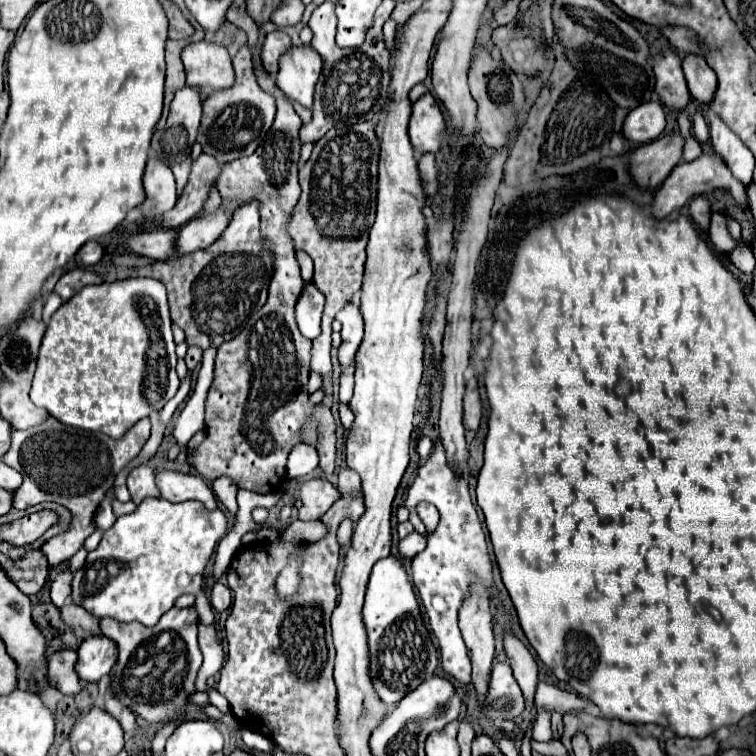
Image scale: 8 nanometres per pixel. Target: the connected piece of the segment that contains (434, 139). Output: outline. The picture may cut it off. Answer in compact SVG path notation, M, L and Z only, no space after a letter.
M425 93L413 103L409 121L411 145L417 153L437 153L441 145L441 131L445 129L443 113L431 93Z

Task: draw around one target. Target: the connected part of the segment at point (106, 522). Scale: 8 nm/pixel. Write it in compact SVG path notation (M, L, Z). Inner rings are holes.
M107 495L103 499L103 503L101 503L101 507L95 513L95 525L97 525L97 529L105 531L105 529L109 529L115 523L115 519L117 519L117 515L113 513L113 509L111 509L111 497Z

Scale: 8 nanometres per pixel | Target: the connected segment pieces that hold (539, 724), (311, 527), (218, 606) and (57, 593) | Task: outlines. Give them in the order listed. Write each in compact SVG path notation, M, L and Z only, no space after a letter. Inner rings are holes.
M541 711L541 713L535 717L533 739L535 739L535 741L549 741L549 739L551 739L551 725L549 725L549 713L547 713L547 711Z
M297 519L280 534L279 538L282 542L315 542L323 538L326 533L327 528L320 521L301 521Z
M217 581L217 583L211 587L209 603L211 603L211 607L213 607L217 613L227 611L229 605L231 605L231 591L229 591L229 587L227 587L225 583L219 583L219 581Z
M61 571L53 581L51 581L51 601L57 605L57 607L63 607L69 593L71 593L71 571Z

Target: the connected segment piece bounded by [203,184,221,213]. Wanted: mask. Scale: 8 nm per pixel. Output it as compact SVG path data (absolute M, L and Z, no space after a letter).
M214 184L211 187L207 201L205 201L205 207L203 207L203 209L205 209L205 213L211 213L211 211L215 211L215 209L219 207L219 203L221 203L221 195L219 195L217 186Z

